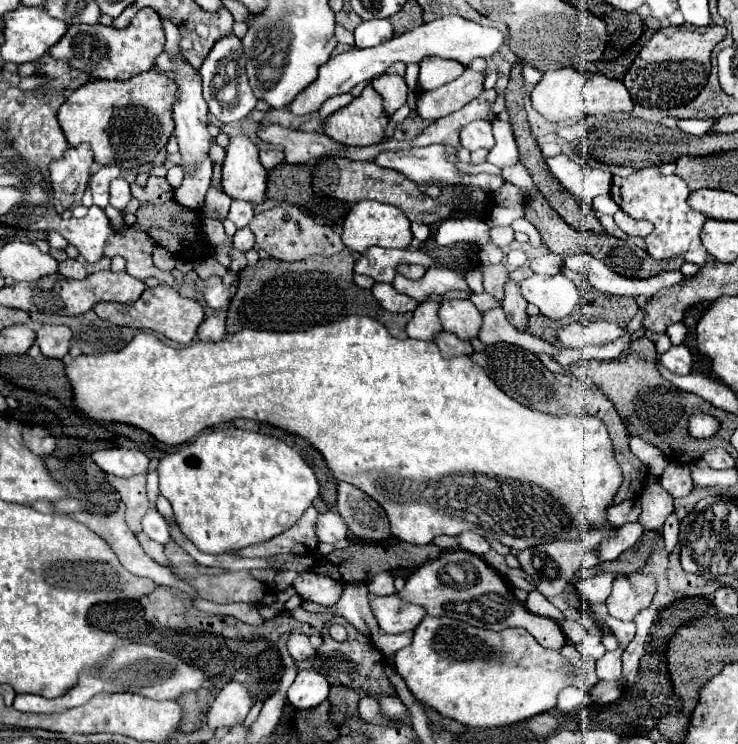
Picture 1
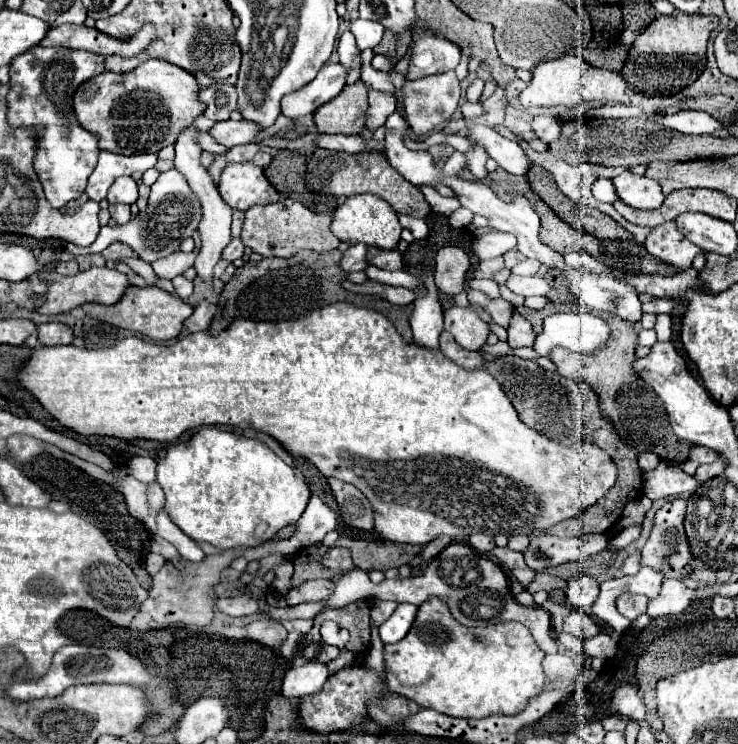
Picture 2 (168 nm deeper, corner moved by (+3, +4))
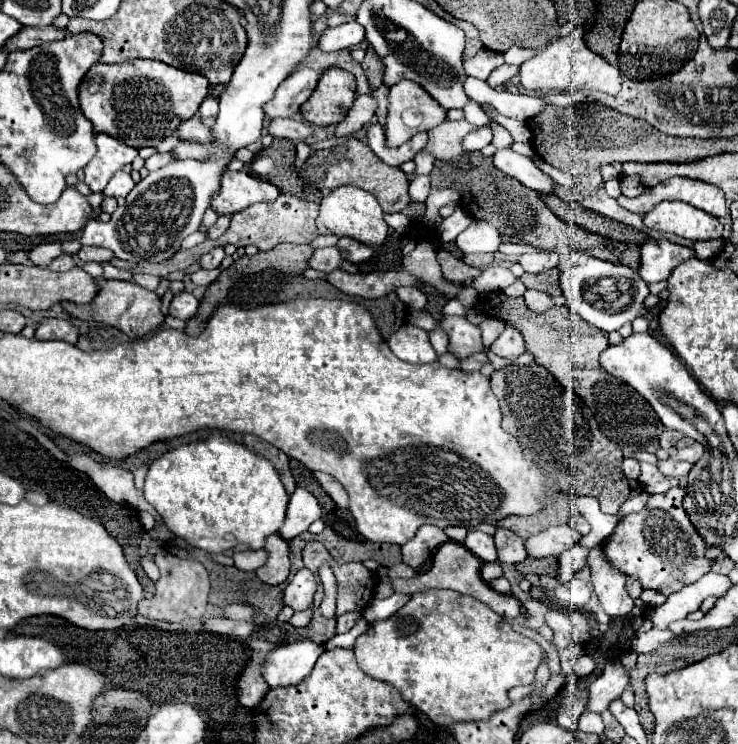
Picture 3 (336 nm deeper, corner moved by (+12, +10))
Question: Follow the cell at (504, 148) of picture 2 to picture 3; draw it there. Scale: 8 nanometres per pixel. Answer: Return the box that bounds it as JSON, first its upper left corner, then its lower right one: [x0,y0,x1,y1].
[494,147,556,193]

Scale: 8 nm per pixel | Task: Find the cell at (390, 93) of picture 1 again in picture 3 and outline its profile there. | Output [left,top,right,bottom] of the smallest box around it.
[336,95,378,137]

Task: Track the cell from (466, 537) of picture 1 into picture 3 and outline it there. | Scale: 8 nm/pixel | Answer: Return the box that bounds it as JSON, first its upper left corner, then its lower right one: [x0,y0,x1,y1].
[464,531,496,561]

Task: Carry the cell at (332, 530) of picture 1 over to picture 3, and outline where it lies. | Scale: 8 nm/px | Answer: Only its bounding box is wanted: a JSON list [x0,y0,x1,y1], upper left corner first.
[278,487,322,541]

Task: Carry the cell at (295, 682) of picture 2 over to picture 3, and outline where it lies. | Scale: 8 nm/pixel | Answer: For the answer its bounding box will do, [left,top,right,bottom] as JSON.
[262,641,324,689]

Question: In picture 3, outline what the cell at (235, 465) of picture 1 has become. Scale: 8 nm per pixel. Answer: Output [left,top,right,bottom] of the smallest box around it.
[144,433,290,553]

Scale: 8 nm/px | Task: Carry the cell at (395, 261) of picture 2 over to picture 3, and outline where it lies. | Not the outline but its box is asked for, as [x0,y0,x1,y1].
[338,237,374,263]

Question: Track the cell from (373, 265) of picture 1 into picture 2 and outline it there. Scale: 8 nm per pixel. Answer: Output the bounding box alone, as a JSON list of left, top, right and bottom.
[339,243,367,273]

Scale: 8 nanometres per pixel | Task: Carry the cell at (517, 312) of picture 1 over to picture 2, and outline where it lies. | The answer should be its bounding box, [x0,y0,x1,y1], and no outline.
[509,313,535,349]

